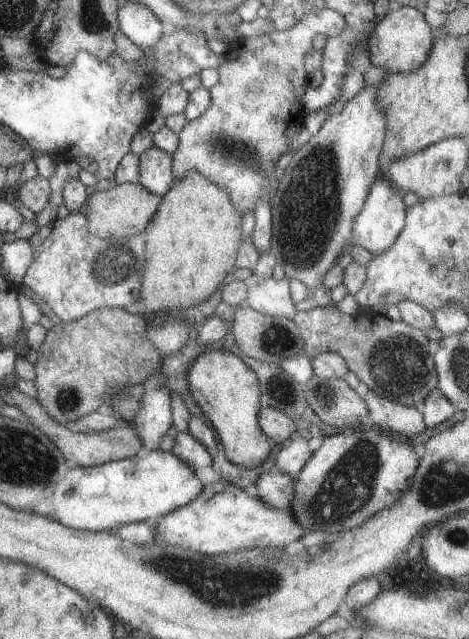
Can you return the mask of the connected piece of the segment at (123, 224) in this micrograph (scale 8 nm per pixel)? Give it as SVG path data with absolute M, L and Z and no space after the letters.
M110 183L101 191L92 190L82 208L88 220L89 232L99 238L132 237L144 232L155 216L163 196L155 194L137 183Z

